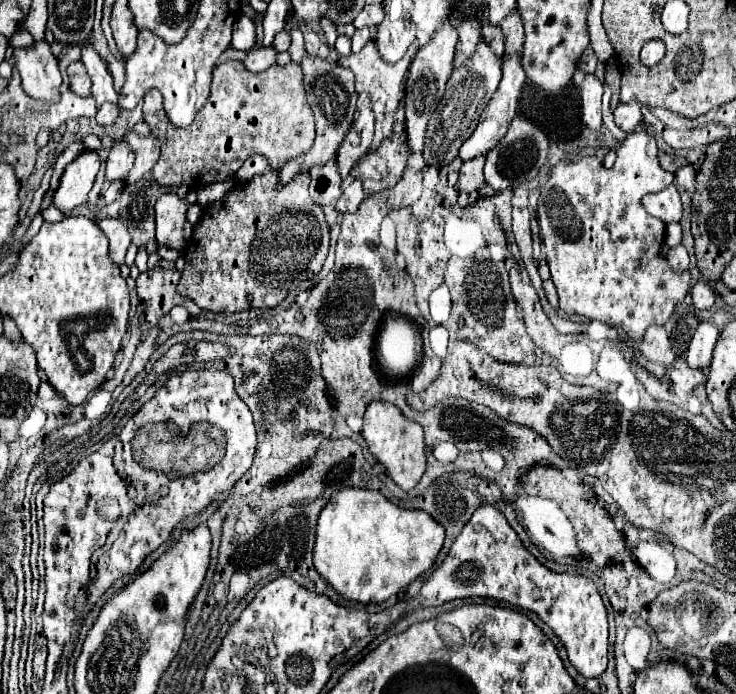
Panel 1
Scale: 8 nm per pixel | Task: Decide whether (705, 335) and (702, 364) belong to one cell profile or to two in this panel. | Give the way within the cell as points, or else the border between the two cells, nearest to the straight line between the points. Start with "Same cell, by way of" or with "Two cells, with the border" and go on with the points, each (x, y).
Same cell, by way of (705, 350)

